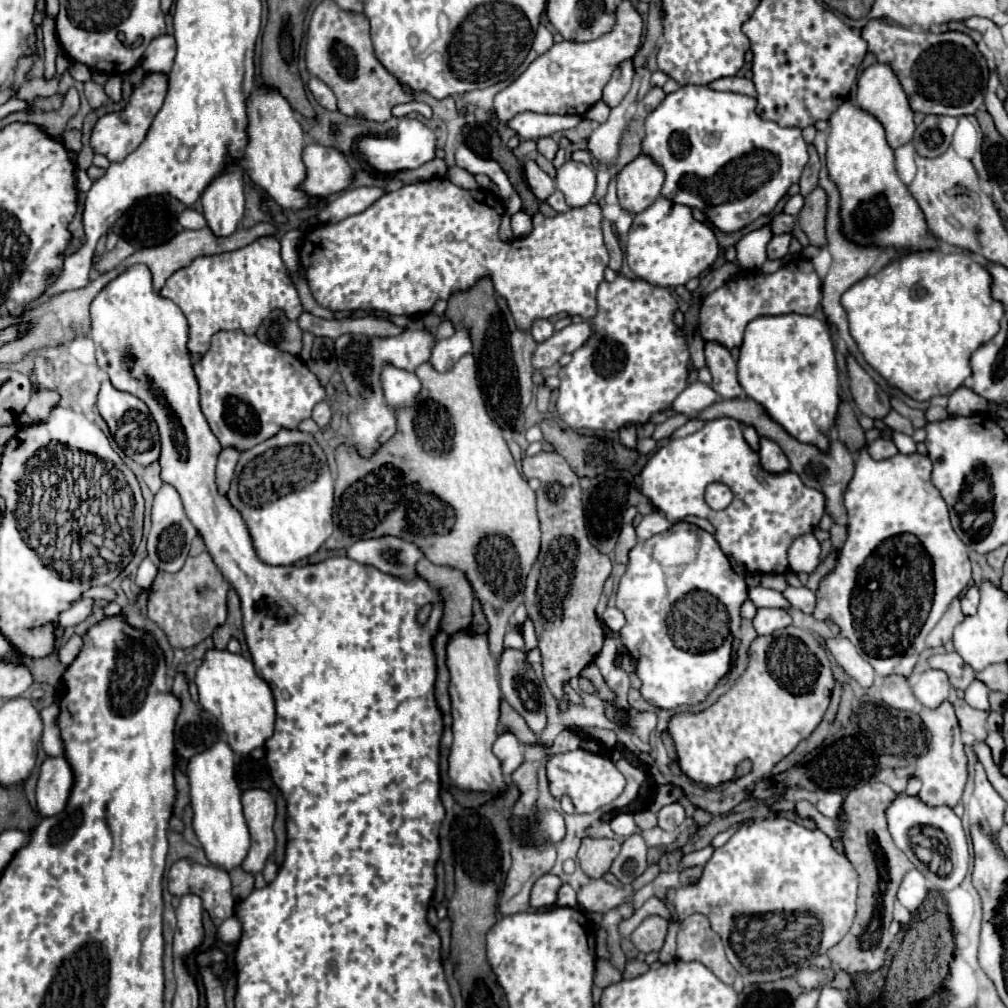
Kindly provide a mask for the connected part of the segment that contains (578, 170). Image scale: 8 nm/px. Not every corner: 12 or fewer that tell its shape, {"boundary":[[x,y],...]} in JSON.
{"boundary":[[565,161],[557,189],[569,207],[583,207],[595,191],[589,165]]}

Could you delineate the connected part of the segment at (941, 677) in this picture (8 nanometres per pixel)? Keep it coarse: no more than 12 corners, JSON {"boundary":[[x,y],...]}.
{"boundary":[[929,669],[915,683],[915,697],[937,709],[949,697],[949,677]]}

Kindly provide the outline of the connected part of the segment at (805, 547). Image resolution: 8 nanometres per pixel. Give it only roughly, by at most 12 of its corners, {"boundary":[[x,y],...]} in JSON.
{"boundary":[[813,533],[789,547],[789,569],[811,573],[819,565],[819,541]]}

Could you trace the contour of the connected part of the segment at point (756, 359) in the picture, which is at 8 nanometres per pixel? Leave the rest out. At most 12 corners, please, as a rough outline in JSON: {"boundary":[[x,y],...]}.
{"boundary":[[753,319],[745,395],[801,443],[829,451],[839,371],[829,327]]}

